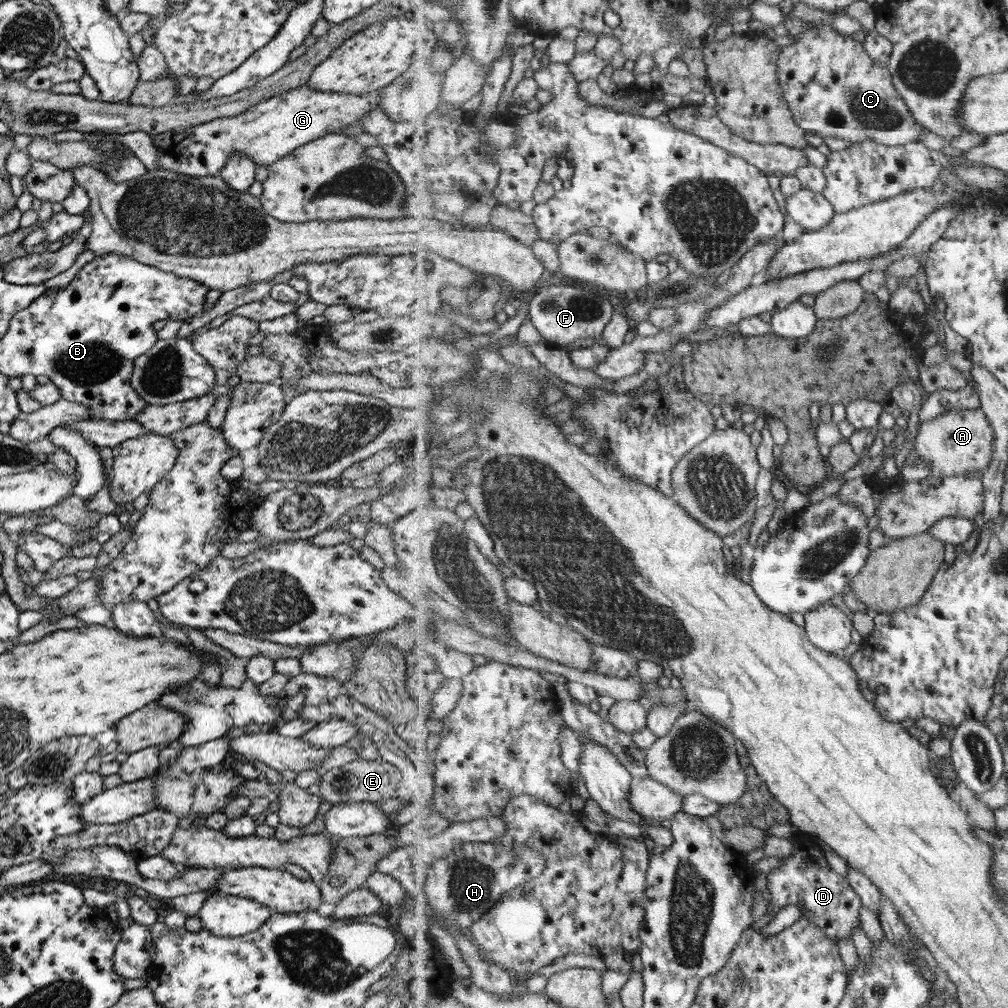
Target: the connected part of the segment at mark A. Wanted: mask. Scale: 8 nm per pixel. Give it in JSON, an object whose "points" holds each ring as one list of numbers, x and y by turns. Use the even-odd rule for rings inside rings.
{"points":[[965,409,962,411,947,411,945,414,927,422,920,422,918,435,914,445,921,459,931,463,933,477,963,476,965,472,975,472,982,475,991,468,995,456,995,429,987,419,985,411]]}

